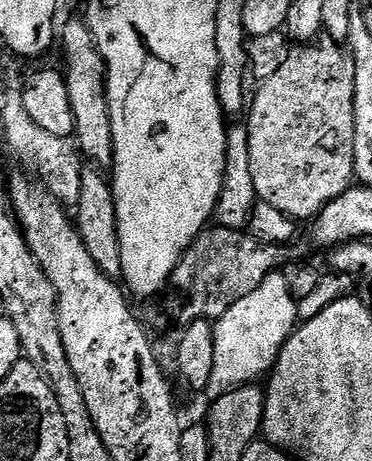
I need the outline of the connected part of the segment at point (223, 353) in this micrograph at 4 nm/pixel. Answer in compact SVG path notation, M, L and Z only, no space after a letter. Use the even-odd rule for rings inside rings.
M304 260L289 262L282 273L266 276L250 296L242 296L234 308L230 308L214 325L214 372L206 391L209 399L221 398L226 392L238 389L263 379L276 364L280 350L288 343L288 337L296 329L298 320L303 323L318 316L330 304L351 295L356 280L349 274L327 272L320 277L318 271L307 266ZM284 274L284 278L283 275ZM296 298L303 298L298 304L296 319ZM264 374L264 375L263 375Z

